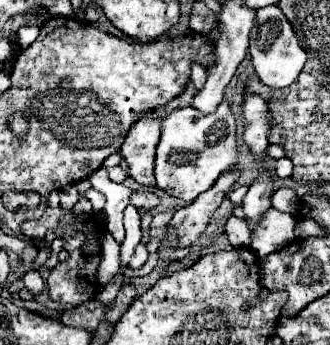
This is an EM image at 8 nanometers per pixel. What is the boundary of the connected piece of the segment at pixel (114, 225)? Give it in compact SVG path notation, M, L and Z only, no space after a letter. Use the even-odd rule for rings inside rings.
M99 168L97 172L93 172L89 180L91 180L93 188L99 190L99 192L105 196L105 200L107 200L107 204L105 204L105 208L103 208L105 220L107 220L105 228L107 228L107 230L113 234L113 238L121 244L123 238L125 238L125 230L123 230L123 211L127 204L129 204L131 194L135 194L137 190L131 190L131 188L122 184L111 182L109 176L107 176L107 172L105 172L103 168Z

